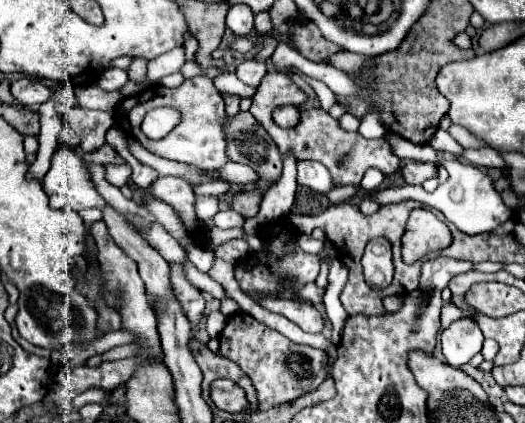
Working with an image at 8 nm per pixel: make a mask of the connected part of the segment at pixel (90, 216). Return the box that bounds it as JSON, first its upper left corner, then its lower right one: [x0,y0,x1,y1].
[78,208,102,229]

